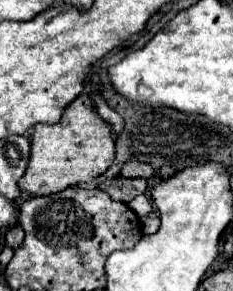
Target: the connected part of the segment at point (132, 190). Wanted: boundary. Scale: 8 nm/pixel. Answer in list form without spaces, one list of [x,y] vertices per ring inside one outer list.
[[[115,177],[107,183],[101,183],[99,189],[109,193],[111,199],[121,201],[121,203],[129,203],[131,199],[135,199],[137,195],[141,195],[147,187],[145,179],[125,179],[125,177]]]

